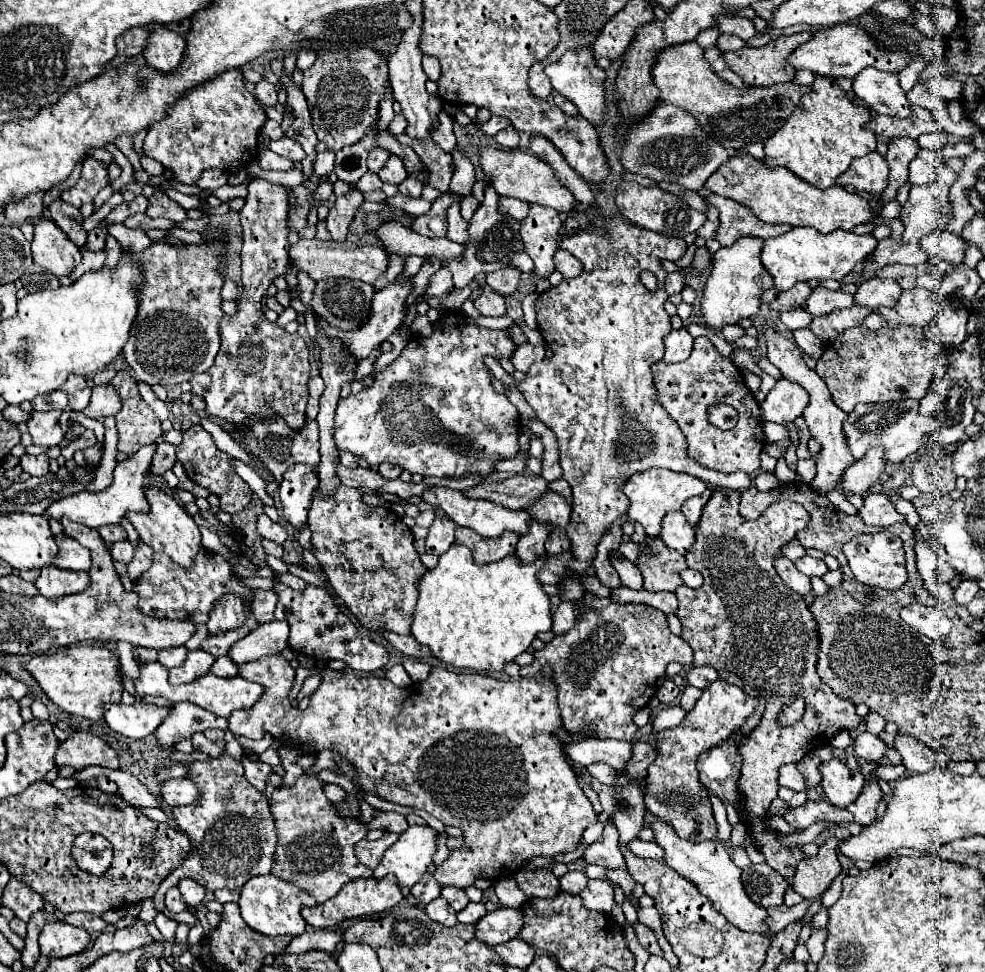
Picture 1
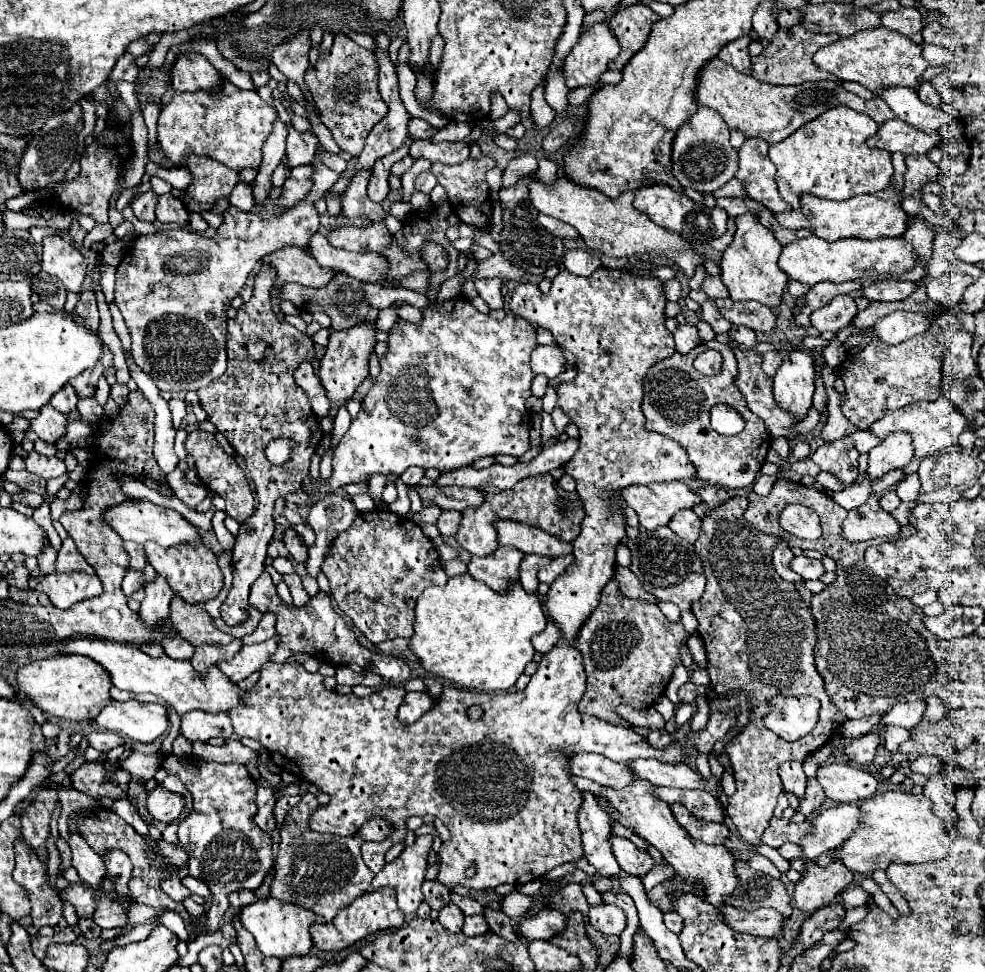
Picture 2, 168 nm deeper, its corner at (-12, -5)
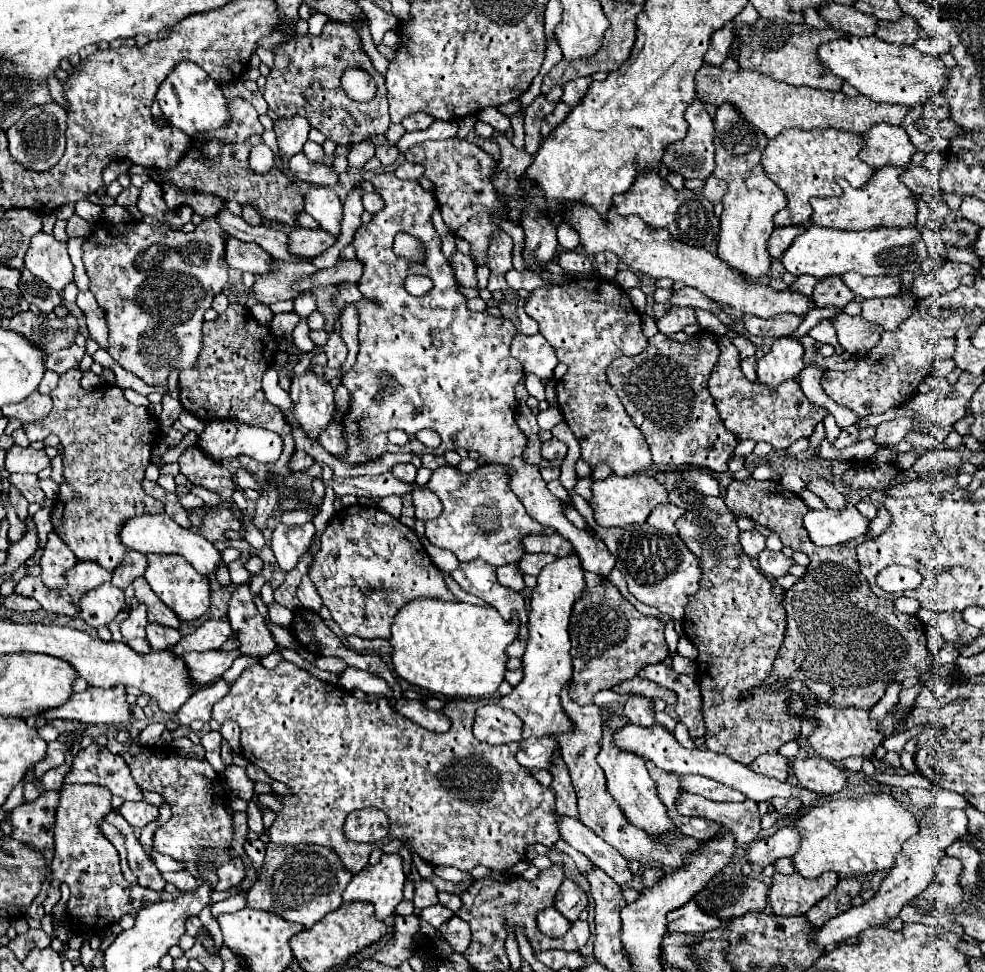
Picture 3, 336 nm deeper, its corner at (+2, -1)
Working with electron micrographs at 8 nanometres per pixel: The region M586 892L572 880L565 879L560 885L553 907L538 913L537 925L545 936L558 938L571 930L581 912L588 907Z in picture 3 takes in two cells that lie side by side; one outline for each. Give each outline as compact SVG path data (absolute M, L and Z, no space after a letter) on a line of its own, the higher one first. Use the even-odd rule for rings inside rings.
M565 879L558 889L553 907L557 908L570 923L576 923L581 912L588 905L589 900L586 892L572 880Z
M548 907L538 913L537 925L545 936L558 938L567 934L573 923L570 923L557 908Z

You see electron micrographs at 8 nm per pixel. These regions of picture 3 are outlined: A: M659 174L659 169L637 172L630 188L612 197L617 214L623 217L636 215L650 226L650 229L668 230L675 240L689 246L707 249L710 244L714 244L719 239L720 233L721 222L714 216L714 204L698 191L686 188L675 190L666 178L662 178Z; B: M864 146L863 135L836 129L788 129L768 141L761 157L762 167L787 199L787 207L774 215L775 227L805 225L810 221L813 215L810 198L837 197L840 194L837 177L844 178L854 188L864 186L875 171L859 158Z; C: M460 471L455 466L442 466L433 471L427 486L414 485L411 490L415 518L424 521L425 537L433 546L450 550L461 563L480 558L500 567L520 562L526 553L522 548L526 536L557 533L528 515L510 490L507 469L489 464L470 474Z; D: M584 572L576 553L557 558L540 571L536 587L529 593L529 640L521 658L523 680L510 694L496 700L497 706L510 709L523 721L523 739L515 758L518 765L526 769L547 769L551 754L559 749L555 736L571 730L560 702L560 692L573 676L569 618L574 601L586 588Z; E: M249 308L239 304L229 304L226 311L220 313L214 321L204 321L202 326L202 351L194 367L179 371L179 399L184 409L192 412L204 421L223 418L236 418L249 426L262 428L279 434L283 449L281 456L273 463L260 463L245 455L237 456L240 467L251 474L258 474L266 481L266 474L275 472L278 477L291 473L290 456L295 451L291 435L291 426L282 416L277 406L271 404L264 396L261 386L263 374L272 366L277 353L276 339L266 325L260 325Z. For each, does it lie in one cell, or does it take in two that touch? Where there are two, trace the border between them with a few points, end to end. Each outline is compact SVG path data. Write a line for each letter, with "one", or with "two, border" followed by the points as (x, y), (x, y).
A: one
B: one
C: two, border (427, 486), (438, 498), (442, 509), (435, 517), (424, 521)
D: two, border (554, 737), (551, 735), (541, 735), (523, 739)
E: one

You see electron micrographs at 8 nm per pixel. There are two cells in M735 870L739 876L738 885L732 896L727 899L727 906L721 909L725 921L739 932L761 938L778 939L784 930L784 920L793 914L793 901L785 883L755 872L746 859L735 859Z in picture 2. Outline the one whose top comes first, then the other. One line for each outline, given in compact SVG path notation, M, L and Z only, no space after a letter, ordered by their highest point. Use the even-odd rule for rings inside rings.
M735 859L735 870L739 882L727 905L746 911L771 908L786 918L793 914L793 901L782 880L755 872L746 859Z
M727 905L721 909L725 921L731 928L742 933L761 938L776 938L784 930L784 917L777 910L760 908L754 911L746 911Z

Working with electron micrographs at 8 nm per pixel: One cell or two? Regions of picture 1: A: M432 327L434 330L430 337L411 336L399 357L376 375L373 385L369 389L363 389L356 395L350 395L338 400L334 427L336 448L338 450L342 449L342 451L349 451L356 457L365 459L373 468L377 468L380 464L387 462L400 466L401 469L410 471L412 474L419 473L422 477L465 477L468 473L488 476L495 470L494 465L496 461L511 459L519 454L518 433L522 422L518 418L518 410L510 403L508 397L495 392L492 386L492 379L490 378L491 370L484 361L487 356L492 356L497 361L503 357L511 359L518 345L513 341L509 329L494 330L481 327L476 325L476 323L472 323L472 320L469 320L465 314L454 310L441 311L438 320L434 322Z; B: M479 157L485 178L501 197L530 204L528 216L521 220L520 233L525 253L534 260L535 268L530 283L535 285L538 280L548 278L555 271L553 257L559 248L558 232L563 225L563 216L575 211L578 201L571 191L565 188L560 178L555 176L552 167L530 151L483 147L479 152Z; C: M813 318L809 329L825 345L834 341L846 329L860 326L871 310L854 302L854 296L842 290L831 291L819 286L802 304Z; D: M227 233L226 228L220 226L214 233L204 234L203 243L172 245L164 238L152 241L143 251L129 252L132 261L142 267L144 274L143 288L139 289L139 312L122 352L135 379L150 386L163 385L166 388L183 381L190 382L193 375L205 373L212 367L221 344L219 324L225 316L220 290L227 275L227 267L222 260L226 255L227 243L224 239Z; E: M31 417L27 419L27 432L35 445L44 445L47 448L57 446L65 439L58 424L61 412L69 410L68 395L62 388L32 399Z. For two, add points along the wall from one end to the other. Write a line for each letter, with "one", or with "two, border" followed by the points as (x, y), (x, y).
A: one
B: two, border (530, 204), (535, 203), (554, 208), (562, 216)
C: two, border (854, 304), (833, 310), (813, 317)
D: one
E: two, border (33, 411), (57, 409), (60, 412)

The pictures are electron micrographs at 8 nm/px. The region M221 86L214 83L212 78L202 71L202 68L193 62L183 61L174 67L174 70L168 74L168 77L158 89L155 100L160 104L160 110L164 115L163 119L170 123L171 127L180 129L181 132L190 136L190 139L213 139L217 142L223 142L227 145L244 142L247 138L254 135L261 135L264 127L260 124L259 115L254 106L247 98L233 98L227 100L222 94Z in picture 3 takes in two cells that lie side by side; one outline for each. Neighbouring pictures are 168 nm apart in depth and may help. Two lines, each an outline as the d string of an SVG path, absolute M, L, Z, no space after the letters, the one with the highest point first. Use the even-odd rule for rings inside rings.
M183 61L179 62L162 82L155 100L160 104L164 121L169 122L171 127L180 129L190 136L190 139L195 139L198 134L222 129L230 122L231 115L227 107L229 100L224 97L220 88L200 66Z
M233 98L228 101L227 107L231 119L226 127L211 131L211 133L198 134L195 139L213 139L233 145L264 132L264 127L258 121L257 111L247 98Z

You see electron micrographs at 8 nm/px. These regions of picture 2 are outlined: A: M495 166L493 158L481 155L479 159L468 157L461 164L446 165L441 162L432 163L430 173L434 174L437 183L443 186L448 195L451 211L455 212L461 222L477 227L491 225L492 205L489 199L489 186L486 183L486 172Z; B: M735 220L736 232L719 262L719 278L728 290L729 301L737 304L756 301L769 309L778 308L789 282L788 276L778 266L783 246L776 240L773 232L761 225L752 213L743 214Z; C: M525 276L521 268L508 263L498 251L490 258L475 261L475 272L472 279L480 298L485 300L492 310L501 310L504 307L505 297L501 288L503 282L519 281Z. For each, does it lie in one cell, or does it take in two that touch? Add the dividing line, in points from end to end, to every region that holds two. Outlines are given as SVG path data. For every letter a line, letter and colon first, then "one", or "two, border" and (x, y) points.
A: one
B: one
C: two, border (475, 281), (493, 276), (497, 276), (503, 281)

